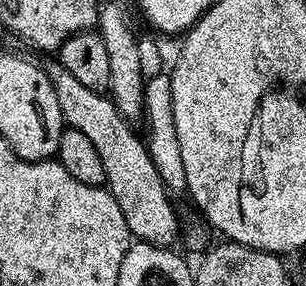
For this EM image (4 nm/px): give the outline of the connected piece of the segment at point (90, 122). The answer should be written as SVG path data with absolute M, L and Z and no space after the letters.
M56 60L50 62L51 64L48 63L47 66L47 73L55 88L55 96L59 96L59 108L61 115L65 118L65 125L68 129L83 132L83 136L87 136L87 140L91 140L91 144L95 144L95 149L103 160L105 186L111 192L111 196L115 196L115 201L119 203L119 208L123 212L123 220L127 220L130 235L139 242L172 247L173 241L177 238L177 210L173 207L172 200L174 201L174 199L171 197L170 191L165 189L163 180L151 160L148 145L142 140L142 137L140 140L137 135L133 134L132 128L129 127L132 126L130 121L117 111L113 99L109 97L108 93L85 87L79 79L71 76L71 72L67 72L67 68L63 68L60 62Z

